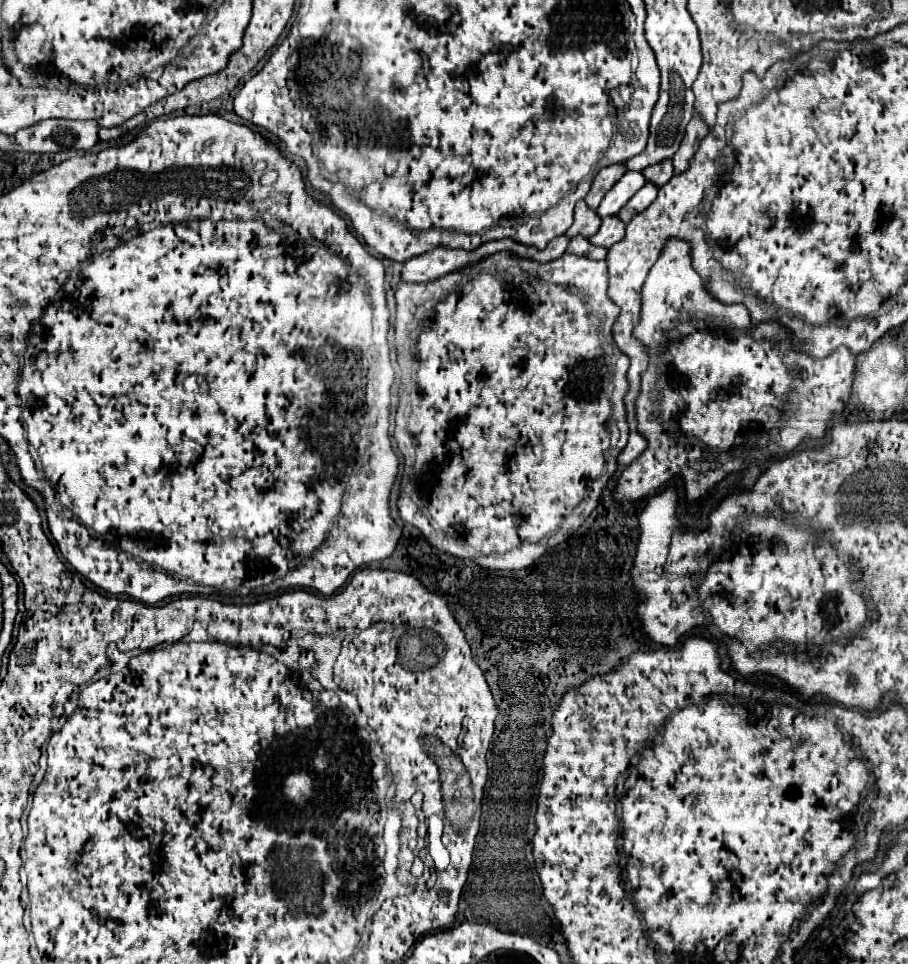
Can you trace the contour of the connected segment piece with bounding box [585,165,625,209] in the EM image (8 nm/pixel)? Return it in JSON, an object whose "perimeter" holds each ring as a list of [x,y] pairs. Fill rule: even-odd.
{"perimeter":[[[609,165],[607,169],[601,169],[595,175],[595,181],[591,185],[591,191],[585,197],[585,203],[589,205],[589,209],[597,209],[601,199],[605,197],[605,193],[623,177],[625,173],[625,165]]]}

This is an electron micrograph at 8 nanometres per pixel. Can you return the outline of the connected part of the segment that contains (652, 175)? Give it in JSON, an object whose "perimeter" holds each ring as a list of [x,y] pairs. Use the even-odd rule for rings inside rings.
{"perimeter":[[[665,161],[661,165],[653,165],[653,167],[647,167],[641,171],[647,179],[647,183],[653,183],[657,187],[661,187],[663,183],[667,183],[671,177],[673,177],[673,165],[671,161]]]}

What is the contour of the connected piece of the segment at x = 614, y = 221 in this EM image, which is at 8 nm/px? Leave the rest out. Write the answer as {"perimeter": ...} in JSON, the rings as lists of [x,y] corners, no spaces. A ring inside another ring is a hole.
{"perimeter":[[[605,217],[599,231],[593,237],[589,237],[589,241],[597,247],[609,249],[617,241],[621,241],[623,235],[625,235],[625,223],[619,217]]]}

